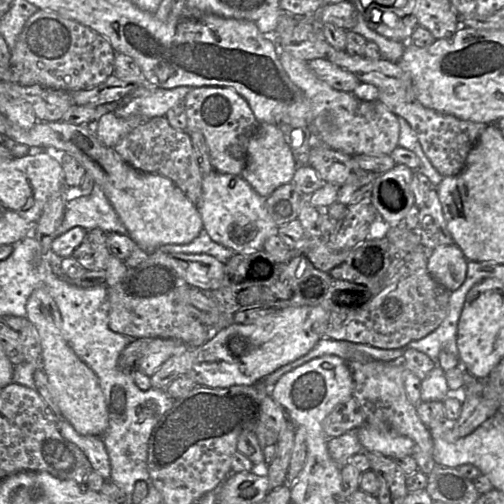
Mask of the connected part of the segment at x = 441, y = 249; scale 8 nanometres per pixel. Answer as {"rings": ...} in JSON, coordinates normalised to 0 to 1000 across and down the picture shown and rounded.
{"rings":[[[901,482],[873,486],[851,500],[847,534],[853,546],[889,577],[909,573],[923,556],[929,516]]]}

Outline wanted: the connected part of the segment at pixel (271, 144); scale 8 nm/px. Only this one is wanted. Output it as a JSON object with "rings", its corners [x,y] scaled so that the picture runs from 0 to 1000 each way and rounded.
{"rings":[[[516,244],[490,292],[488,327],[478,343],[496,369],[520,391],[530,393],[562,365],[579,359],[589,323],[567,280],[565,266],[548,248]]]}

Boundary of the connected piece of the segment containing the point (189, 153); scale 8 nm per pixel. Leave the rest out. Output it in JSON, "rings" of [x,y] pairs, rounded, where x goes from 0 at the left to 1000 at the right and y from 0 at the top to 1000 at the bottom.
{"rings":[[[329,230],[304,232],[282,244],[248,268],[226,296],[270,337],[339,355],[385,407],[395,401],[405,345],[391,323],[377,270],[373,262],[343,254]]]}

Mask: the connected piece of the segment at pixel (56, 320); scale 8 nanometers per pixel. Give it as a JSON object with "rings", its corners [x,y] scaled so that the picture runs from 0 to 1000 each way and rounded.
{"rings":[[[89,571],[63,579],[52,601],[52,629],[71,649],[81,677],[79,728],[89,738],[99,778],[123,831],[161,863],[200,867],[214,847],[214,812],[190,742],[149,702],[123,657],[121,625]]]}

